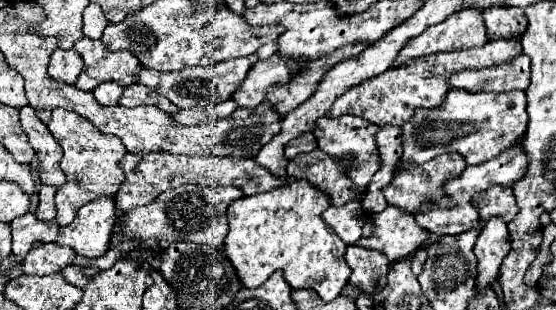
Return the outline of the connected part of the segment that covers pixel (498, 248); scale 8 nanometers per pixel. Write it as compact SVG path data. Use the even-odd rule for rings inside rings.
M490 218L478 236L476 242L476 258L478 258L478 278L476 288L478 292L484 292L488 286L492 286L500 276L500 264L504 256L510 252L510 236L504 220Z

